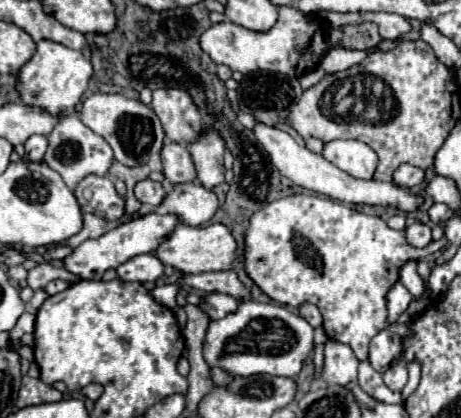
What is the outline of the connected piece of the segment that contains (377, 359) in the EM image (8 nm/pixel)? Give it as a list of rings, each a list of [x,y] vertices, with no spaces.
[[[409,322],[407,324],[391,324],[381,330],[369,346],[369,362],[377,372],[385,372],[395,360],[401,358],[403,336],[411,336]]]

